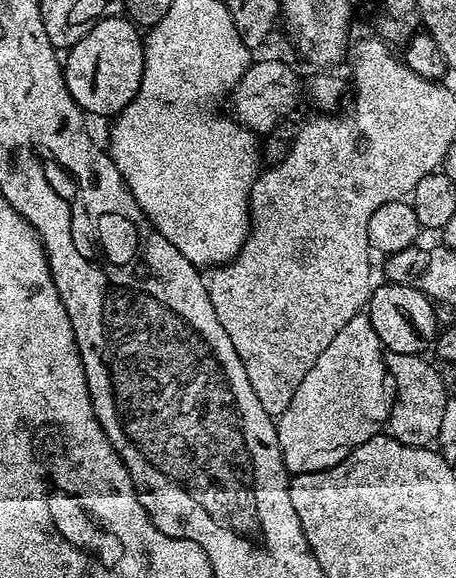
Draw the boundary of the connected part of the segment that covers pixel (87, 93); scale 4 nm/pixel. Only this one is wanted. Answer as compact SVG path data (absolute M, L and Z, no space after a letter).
M106 18L65 54L63 79L83 113L118 116L137 96L143 79L144 35L130 18Z

